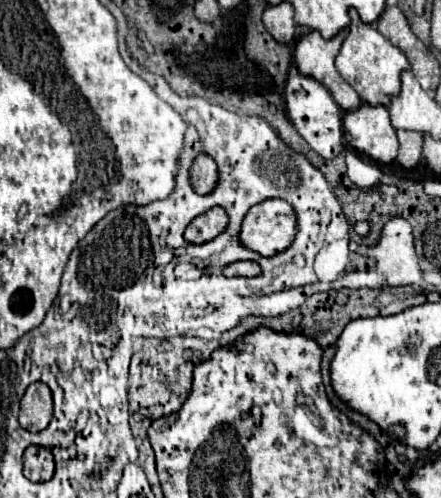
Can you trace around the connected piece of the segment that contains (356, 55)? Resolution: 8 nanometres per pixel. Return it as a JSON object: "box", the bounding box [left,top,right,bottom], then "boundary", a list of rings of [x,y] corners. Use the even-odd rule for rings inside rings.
{"box":[336,10,410,106],"boundary":[[[350,10],[350,34],[336,56],[336,70],[358,92],[362,102],[370,106],[390,106],[390,100],[400,94],[400,74],[410,70],[410,62],[400,48],[384,38],[372,24],[364,24],[358,12]]]}

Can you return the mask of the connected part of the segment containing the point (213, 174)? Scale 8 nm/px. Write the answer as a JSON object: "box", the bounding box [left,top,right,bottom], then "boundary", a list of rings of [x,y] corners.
{"box":[192,154,218,194],"boundary":[[[200,154],[192,166],[192,188],[198,194],[208,194],[216,188],[216,182],[218,182],[216,162],[210,156]]]}

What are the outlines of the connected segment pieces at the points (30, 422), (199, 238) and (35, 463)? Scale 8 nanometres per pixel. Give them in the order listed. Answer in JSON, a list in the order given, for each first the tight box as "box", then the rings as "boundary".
[{"box":[20,382,52,432],"boundary":[[[44,382],[28,386],[20,402],[20,426],[28,432],[42,432],[52,420],[52,392]]]},{"box":[184,208,228,244],"boundary":[[[212,208],[206,214],[198,216],[196,220],[190,222],[190,226],[184,232],[184,238],[192,244],[204,244],[222,234],[228,226],[228,216],[222,208]]]},{"box":[24,446,54,482],"boundary":[[[30,446],[24,452],[24,476],[32,482],[44,482],[54,476],[54,456],[44,446]]]}]

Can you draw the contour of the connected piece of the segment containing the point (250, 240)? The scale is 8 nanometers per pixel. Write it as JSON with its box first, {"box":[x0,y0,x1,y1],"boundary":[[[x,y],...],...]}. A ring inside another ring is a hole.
{"box":[240,198,296,258],"boundary":[[[280,198],[252,206],[240,232],[242,244],[266,258],[284,252],[292,238],[296,238],[296,212]]]}

